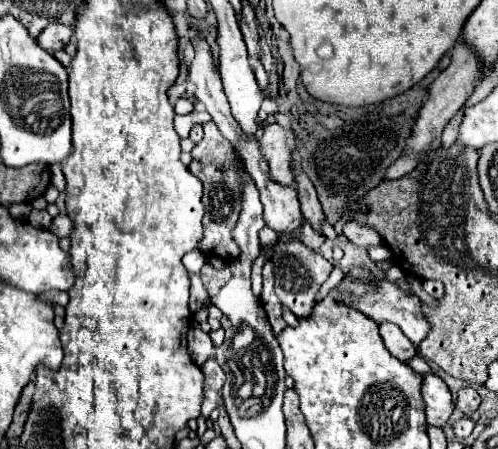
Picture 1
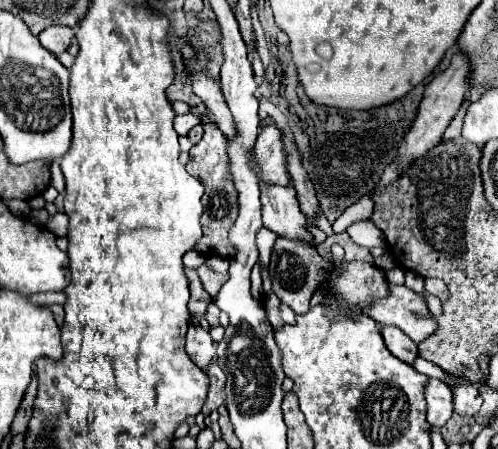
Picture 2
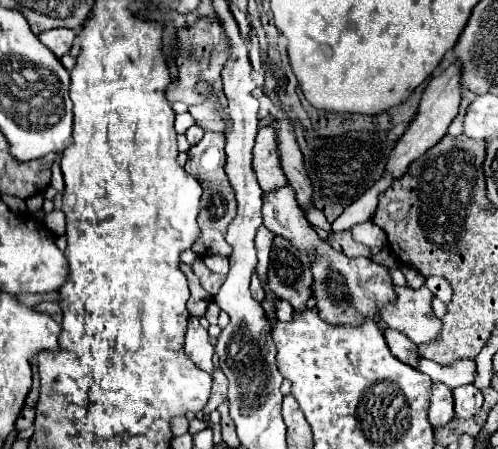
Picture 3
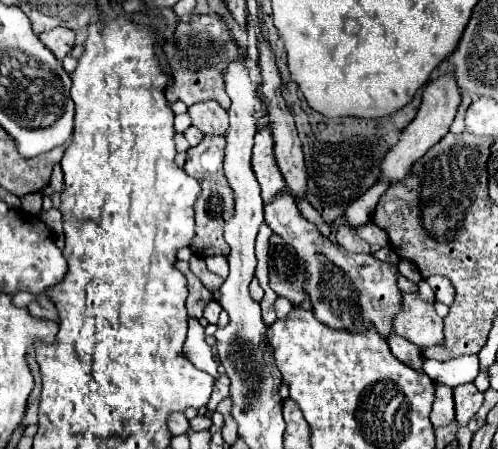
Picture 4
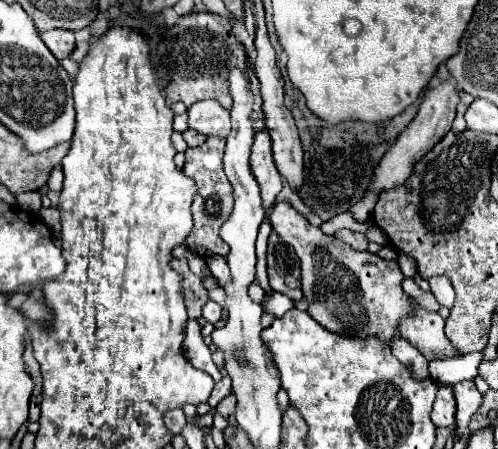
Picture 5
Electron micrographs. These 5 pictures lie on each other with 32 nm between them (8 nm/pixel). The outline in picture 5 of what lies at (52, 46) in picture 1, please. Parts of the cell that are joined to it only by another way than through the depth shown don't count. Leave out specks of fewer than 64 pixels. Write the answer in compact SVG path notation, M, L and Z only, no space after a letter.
M48 30L40 34L40 38L58 60L64 60L74 50L74 34L70 30Z

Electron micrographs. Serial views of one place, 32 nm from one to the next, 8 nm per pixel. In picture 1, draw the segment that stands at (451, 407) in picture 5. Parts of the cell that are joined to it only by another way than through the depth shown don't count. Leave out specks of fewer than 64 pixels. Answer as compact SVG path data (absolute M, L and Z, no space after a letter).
M422 374L422 400L424 400L428 424L442 428L452 414L450 410L454 410L454 402L452 402L452 394L448 386L444 384L440 376Z

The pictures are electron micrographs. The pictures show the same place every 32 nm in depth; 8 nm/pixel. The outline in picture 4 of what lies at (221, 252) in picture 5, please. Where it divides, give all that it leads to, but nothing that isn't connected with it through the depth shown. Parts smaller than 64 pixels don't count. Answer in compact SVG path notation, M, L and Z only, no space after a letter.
M206 134L198 146L188 148L188 160L186 160L184 170L192 178L196 178L198 184L202 186L202 192L196 202L196 238L190 246L198 256L214 256L214 254L228 256L228 252L230 252L230 248L224 240L224 224L232 218L232 212L234 212L234 192L222 170L224 144L226 144L224 136Z

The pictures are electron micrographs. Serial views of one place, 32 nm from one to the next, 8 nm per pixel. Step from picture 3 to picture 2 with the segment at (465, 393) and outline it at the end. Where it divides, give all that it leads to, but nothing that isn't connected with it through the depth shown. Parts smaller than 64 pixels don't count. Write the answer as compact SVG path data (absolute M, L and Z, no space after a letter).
M466 384L454 390L454 410L462 416L472 416L480 410L482 396L478 394L478 388L474 384Z

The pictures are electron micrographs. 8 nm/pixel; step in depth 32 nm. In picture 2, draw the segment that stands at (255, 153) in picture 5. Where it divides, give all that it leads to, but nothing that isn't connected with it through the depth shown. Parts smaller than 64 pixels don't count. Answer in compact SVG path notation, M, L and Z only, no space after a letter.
M264 126L256 138L256 160L262 164L262 180L268 184L288 186L292 178L288 176L286 156L284 156L284 132L276 126Z

